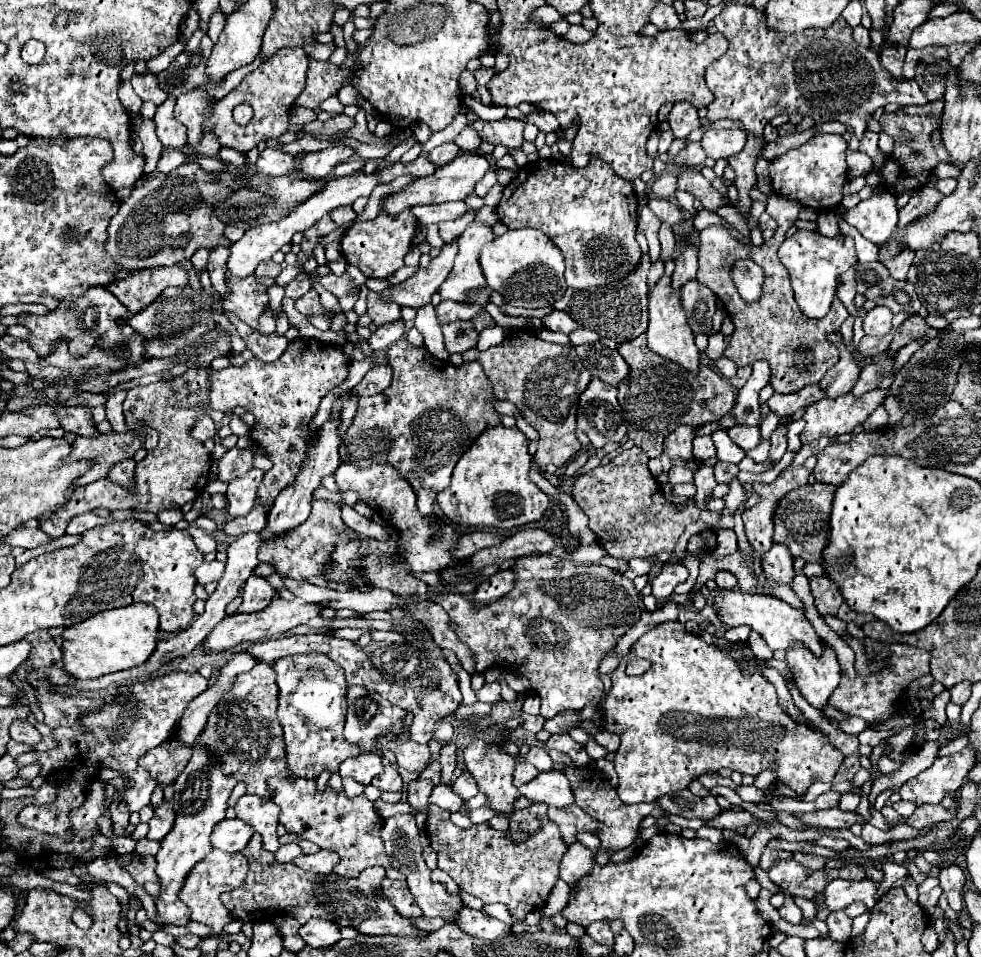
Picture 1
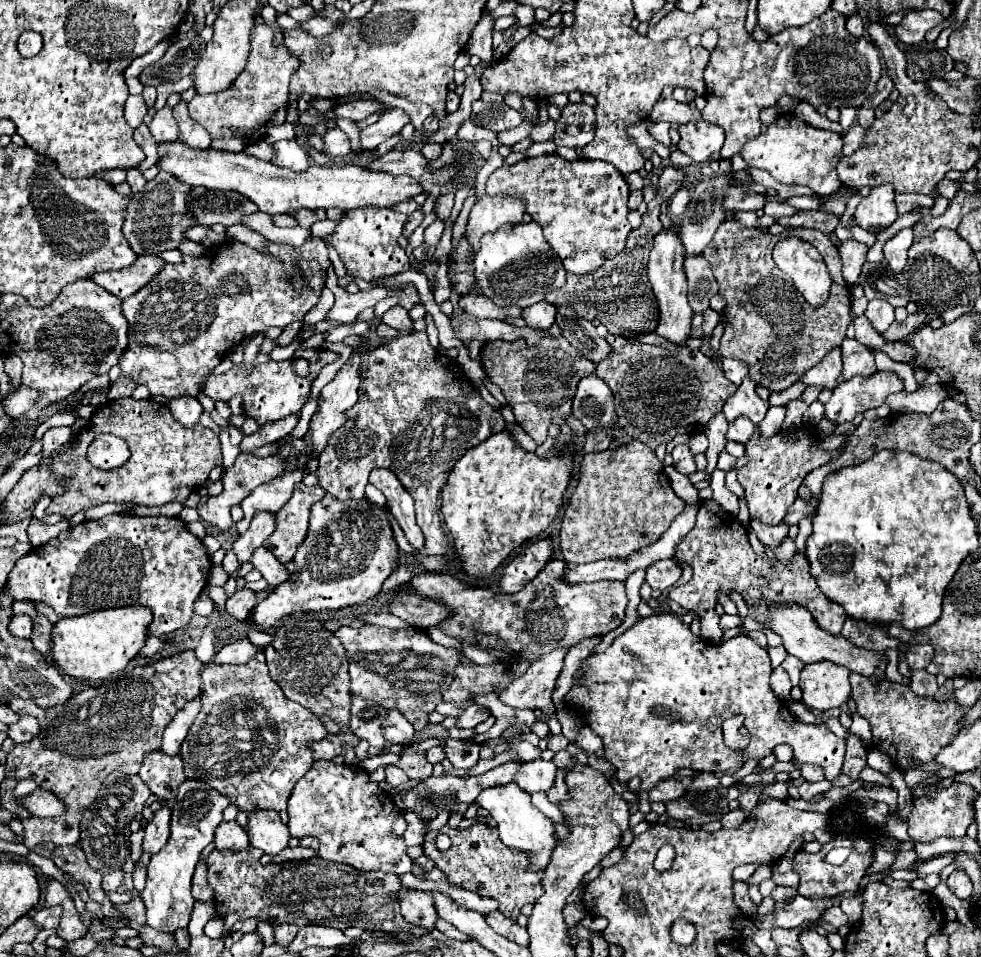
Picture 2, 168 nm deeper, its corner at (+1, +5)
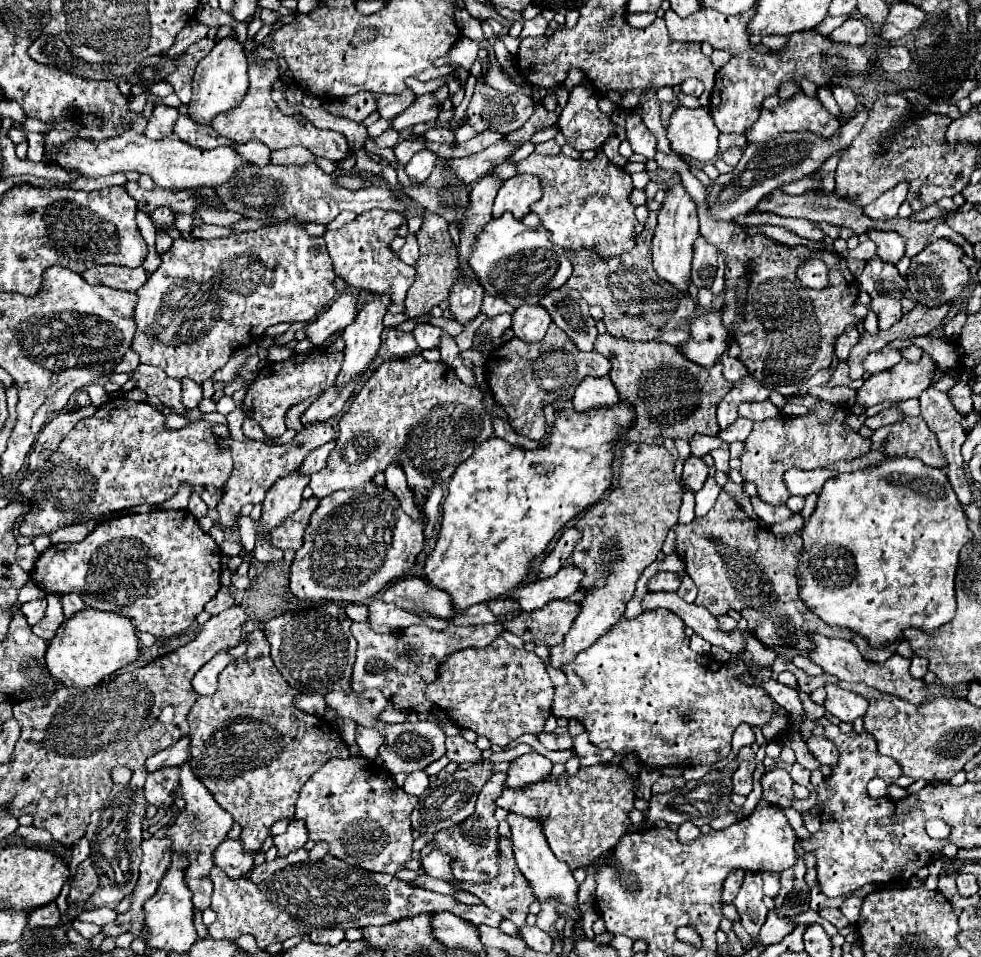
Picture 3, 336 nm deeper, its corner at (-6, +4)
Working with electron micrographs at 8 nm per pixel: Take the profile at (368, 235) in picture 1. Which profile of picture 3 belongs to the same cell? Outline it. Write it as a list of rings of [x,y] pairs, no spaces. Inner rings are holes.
[[[373,208],[359,214],[339,230],[327,230],[323,238],[327,242],[335,274],[357,290],[377,290],[379,294],[389,294],[395,304],[403,304],[403,298],[415,278],[415,268],[399,260],[397,252],[391,250],[391,242],[397,238],[397,230],[403,222],[405,218],[393,210]]]

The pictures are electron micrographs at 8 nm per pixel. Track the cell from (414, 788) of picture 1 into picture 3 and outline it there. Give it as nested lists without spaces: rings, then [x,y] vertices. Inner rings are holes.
[[[401,722],[401,724],[387,724],[383,730],[385,742],[379,748],[381,758],[385,760],[385,770],[389,774],[411,774],[417,770],[425,770],[431,762],[445,756],[445,732],[439,722]]]

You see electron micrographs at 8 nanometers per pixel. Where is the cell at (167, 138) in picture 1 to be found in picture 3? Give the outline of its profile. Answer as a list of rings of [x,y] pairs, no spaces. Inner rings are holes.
[[[165,104],[155,106],[151,118],[147,120],[145,136],[151,138],[151,140],[161,140],[161,138],[173,136],[173,128],[175,128],[177,118],[179,118],[177,108],[171,108],[171,106],[165,106]]]

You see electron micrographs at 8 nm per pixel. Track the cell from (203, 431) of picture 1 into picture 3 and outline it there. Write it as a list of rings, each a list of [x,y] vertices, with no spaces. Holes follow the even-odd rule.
[[[183,380],[181,382],[183,384],[183,396],[181,396],[181,402],[183,402],[183,406],[187,408],[187,410],[193,410],[193,408],[197,408],[199,406],[199,402],[201,402],[201,386],[199,384],[195,384],[195,382],[191,382],[191,380]]]

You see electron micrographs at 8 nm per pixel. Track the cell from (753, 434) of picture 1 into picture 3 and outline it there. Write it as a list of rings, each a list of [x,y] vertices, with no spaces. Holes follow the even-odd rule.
[[[737,418],[725,432],[719,432],[719,438],[723,438],[723,442],[729,442],[729,444],[735,440],[745,442],[751,430],[753,430],[753,422],[749,418]]]

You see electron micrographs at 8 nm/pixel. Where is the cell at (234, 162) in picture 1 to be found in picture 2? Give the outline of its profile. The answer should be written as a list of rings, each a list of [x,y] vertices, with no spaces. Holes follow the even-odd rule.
[[[262,139],[256,141],[256,143],[248,143],[246,149],[244,149],[244,153],[246,153],[246,155],[254,155],[256,159],[262,159],[262,161],[270,161],[272,155],[274,155],[272,147],[270,147],[268,143],[264,143]]]

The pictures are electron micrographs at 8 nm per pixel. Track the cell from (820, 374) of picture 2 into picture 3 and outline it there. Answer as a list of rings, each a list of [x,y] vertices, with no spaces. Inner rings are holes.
[[[849,326],[835,342],[835,356],[839,358],[839,362],[845,362],[849,358],[849,352],[857,342],[859,342],[857,326]]]

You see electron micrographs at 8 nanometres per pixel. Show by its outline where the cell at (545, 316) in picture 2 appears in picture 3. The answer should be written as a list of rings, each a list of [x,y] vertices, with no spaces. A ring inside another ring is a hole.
[[[521,306],[513,314],[513,332],[519,336],[523,342],[539,342],[547,326],[551,324],[551,316],[543,306]]]

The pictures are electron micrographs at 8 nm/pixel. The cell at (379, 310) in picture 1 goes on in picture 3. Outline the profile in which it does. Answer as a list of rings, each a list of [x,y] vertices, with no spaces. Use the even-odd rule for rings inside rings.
[[[419,322],[413,328],[413,336],[419,344],[419,348],[435,348],[439,346],[439,336],[441,336],[441,328],[429,324],[429,322]]]

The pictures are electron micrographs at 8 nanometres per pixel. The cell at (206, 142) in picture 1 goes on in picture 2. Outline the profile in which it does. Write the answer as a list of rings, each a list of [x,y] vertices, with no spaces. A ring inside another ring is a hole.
[[[232,137],[232,139],[214,139],[212,141],[214,149],[224,149],[224,151],[244,151],[246,141],[242,137]]]

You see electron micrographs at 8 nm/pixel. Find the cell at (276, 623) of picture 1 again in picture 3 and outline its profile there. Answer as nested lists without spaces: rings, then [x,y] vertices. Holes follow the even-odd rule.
[[[375,482],[359,490],[341,490],[323,498],[317,510],[311,514],[309,526],[305,530],[305,544],[295,552],[295,560],[289,570],[289,588],[299,600],[313,602],[339,602],[339,604],[359,604],[369,602],[373,596],[381,594],[387,584],[409,574],[415,564],[417,554],[423,550],[423,524],[409,518],[397,498]]]

